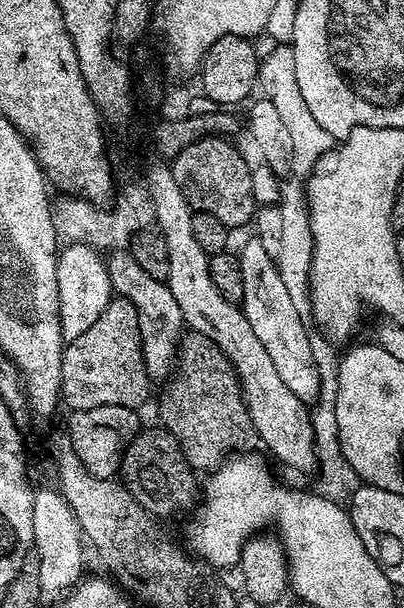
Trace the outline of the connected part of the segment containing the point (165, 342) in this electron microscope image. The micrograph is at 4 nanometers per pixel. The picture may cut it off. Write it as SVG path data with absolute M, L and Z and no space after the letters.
M128 249L112 251L108 255L107 265L112 293L135 304L135 312L139 316L143 364L147 368L150 379L154 383L161 381L164 383L175 369L179 343L183 337L183 319L179 304L175 304L175 296L171 296L165 282L155 280L155 276L147 276L147 272L139 268L135 256L129 253Z

